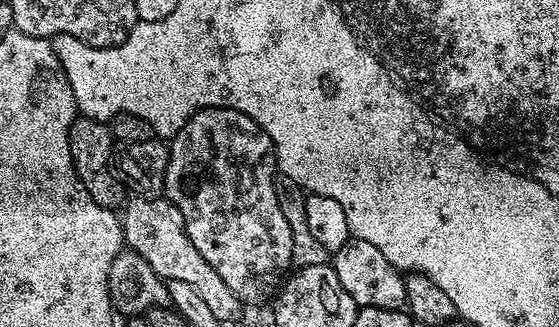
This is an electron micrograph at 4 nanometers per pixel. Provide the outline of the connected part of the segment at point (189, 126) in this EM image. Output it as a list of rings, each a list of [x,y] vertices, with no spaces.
[[[203,108],[189,118],[176,136],[171,137],[163,195],[169,204],[180,211],[186,234],[190,242],[194,242],[194,250],[198,250],[198,254],[202,254],[202,258],[214,266],[218,278],[230,286],[244,306],[267,305],[281,287],[286,273],[293,267],[290,225],[282,210],[278,210],[278,194],[274,194],[277,175],[276,147],[272,144],[270,134],[266,134],[266,130],[262,130],[254,118],[238,110]]]

